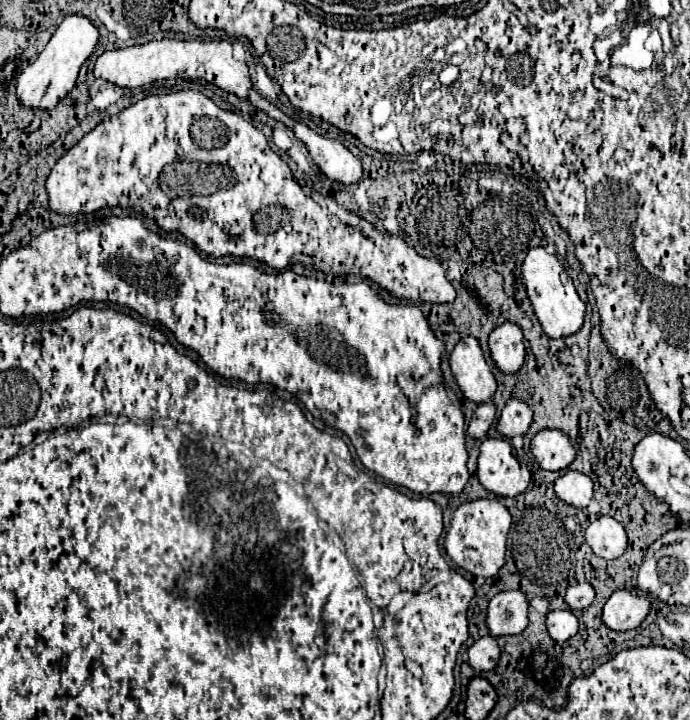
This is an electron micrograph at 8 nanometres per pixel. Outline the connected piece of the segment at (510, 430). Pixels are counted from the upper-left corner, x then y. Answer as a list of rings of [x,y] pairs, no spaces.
[[[508,400],[500,412],[496,430],[506,438],[514,438],[524,436],[530,424],[532,424],[532,410],[528,408],[528,404],[522,400]]]

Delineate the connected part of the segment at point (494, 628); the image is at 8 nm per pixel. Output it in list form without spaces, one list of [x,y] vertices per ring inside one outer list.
[[[518,590],[496,594],[486,608],[486,626],[494,638],[520,634],[528,626],[528,598]]]

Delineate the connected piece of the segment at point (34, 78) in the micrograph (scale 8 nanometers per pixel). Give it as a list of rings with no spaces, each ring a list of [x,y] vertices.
[[[68,16],[64,22],[56,28],[46,48],[40,52],[40,56],[28,64],[22,74],[18,76],[16,84],[16,96],[24,108],[38,108],[38,110],[52,110],[58,106],[58,102],[74,88],[80,66],[90,58],[94,52],[94,46],[98,42],[98,30],[96,26],[84,18],[84,16]]]

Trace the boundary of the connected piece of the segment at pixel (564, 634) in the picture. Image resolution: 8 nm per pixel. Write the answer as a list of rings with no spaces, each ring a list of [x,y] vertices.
[[[552,610],[546,618],[548,634],[556,642],[566,642],[578,632],[578,618],[570,610]]]

